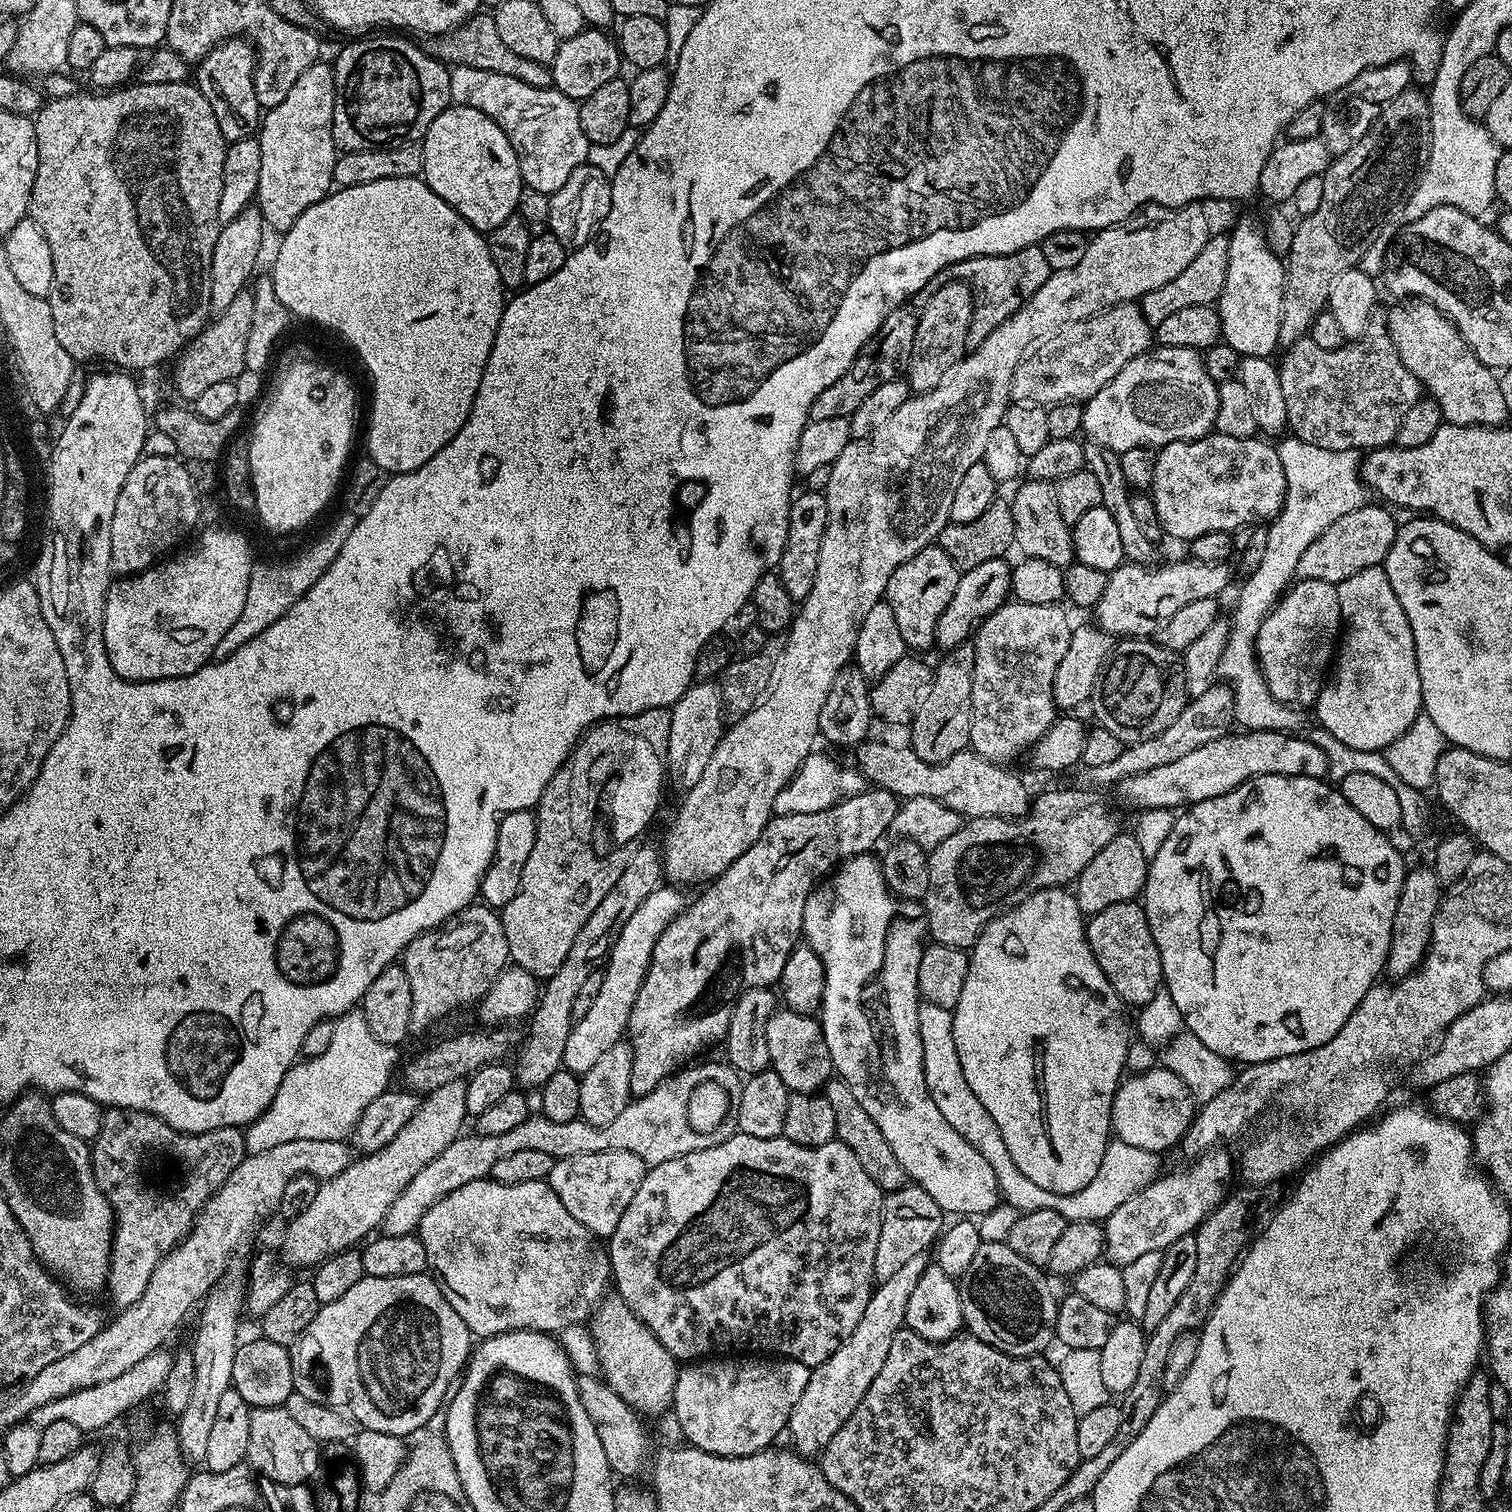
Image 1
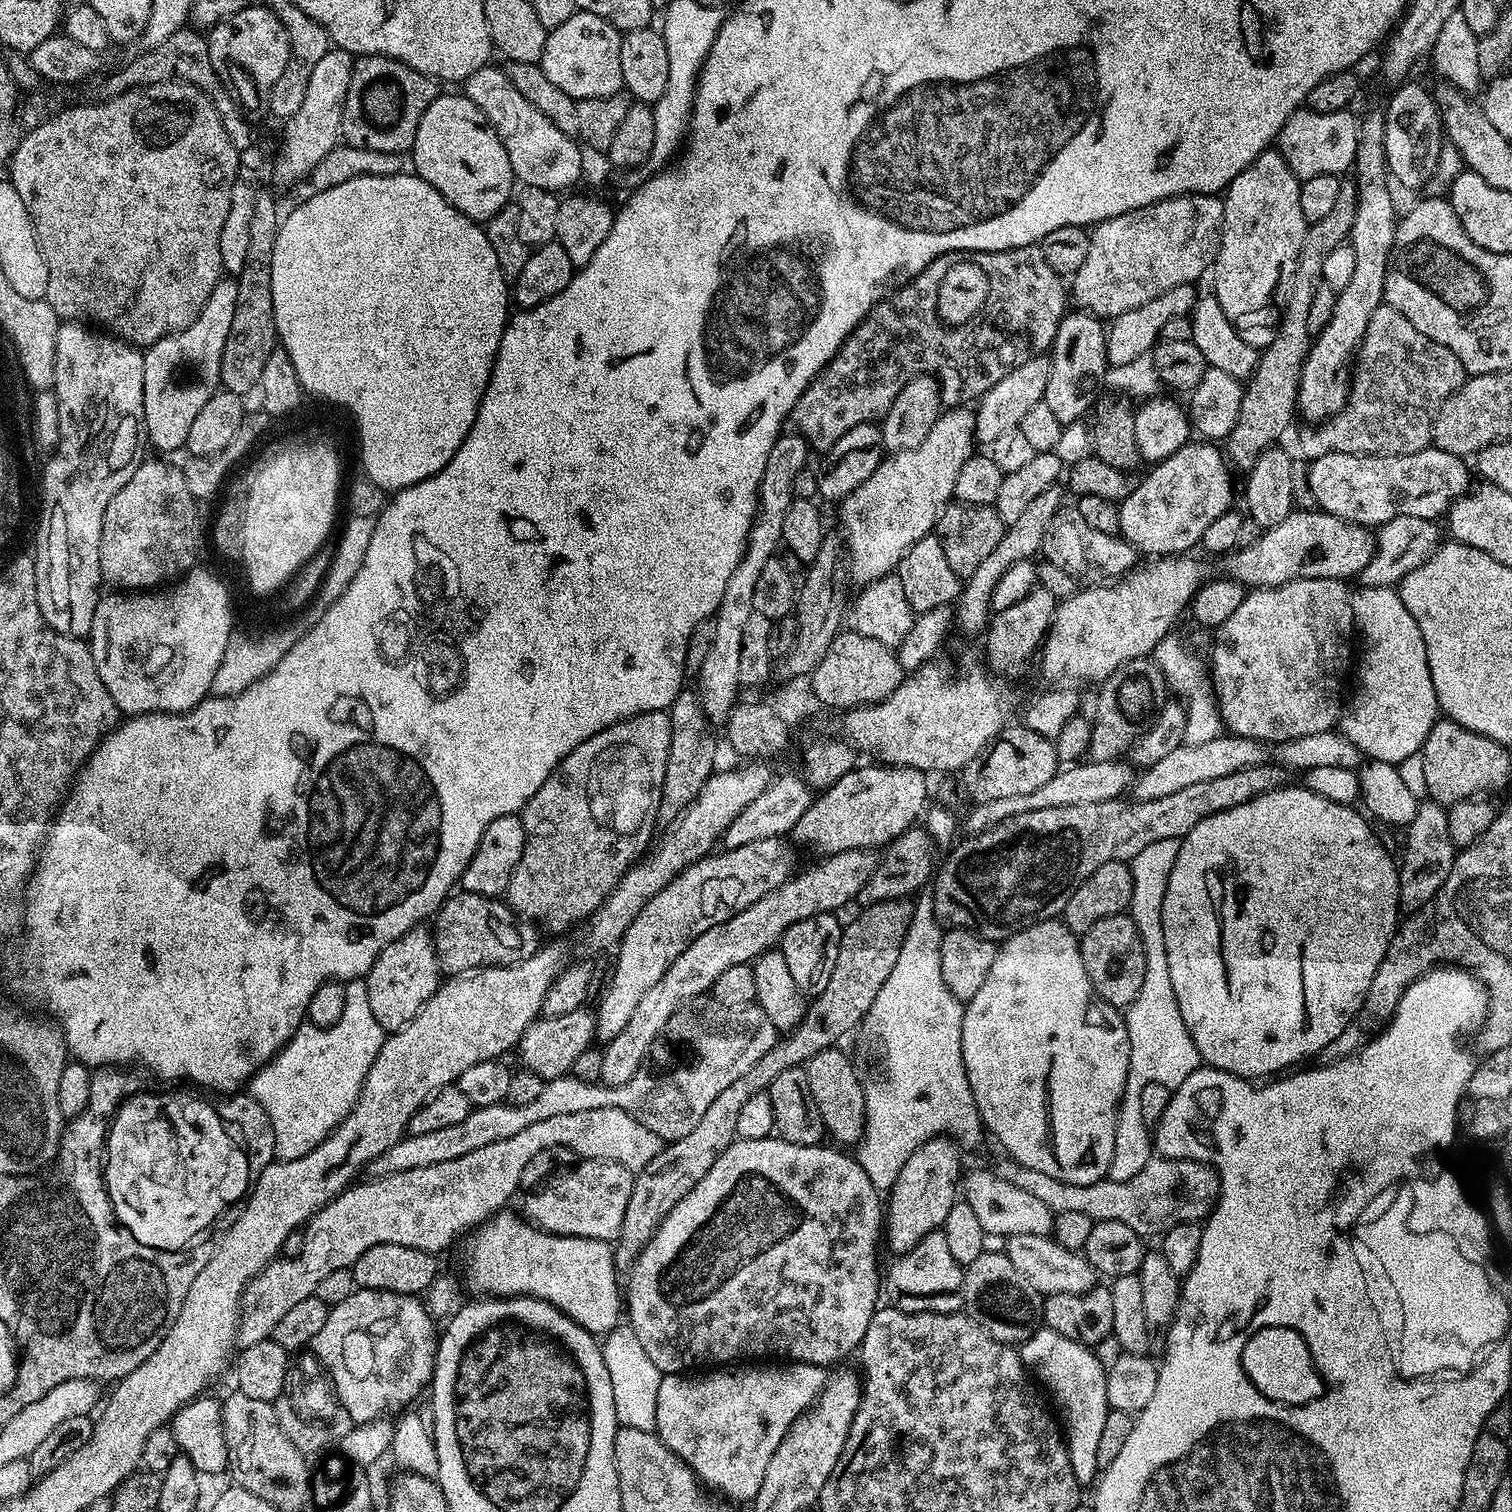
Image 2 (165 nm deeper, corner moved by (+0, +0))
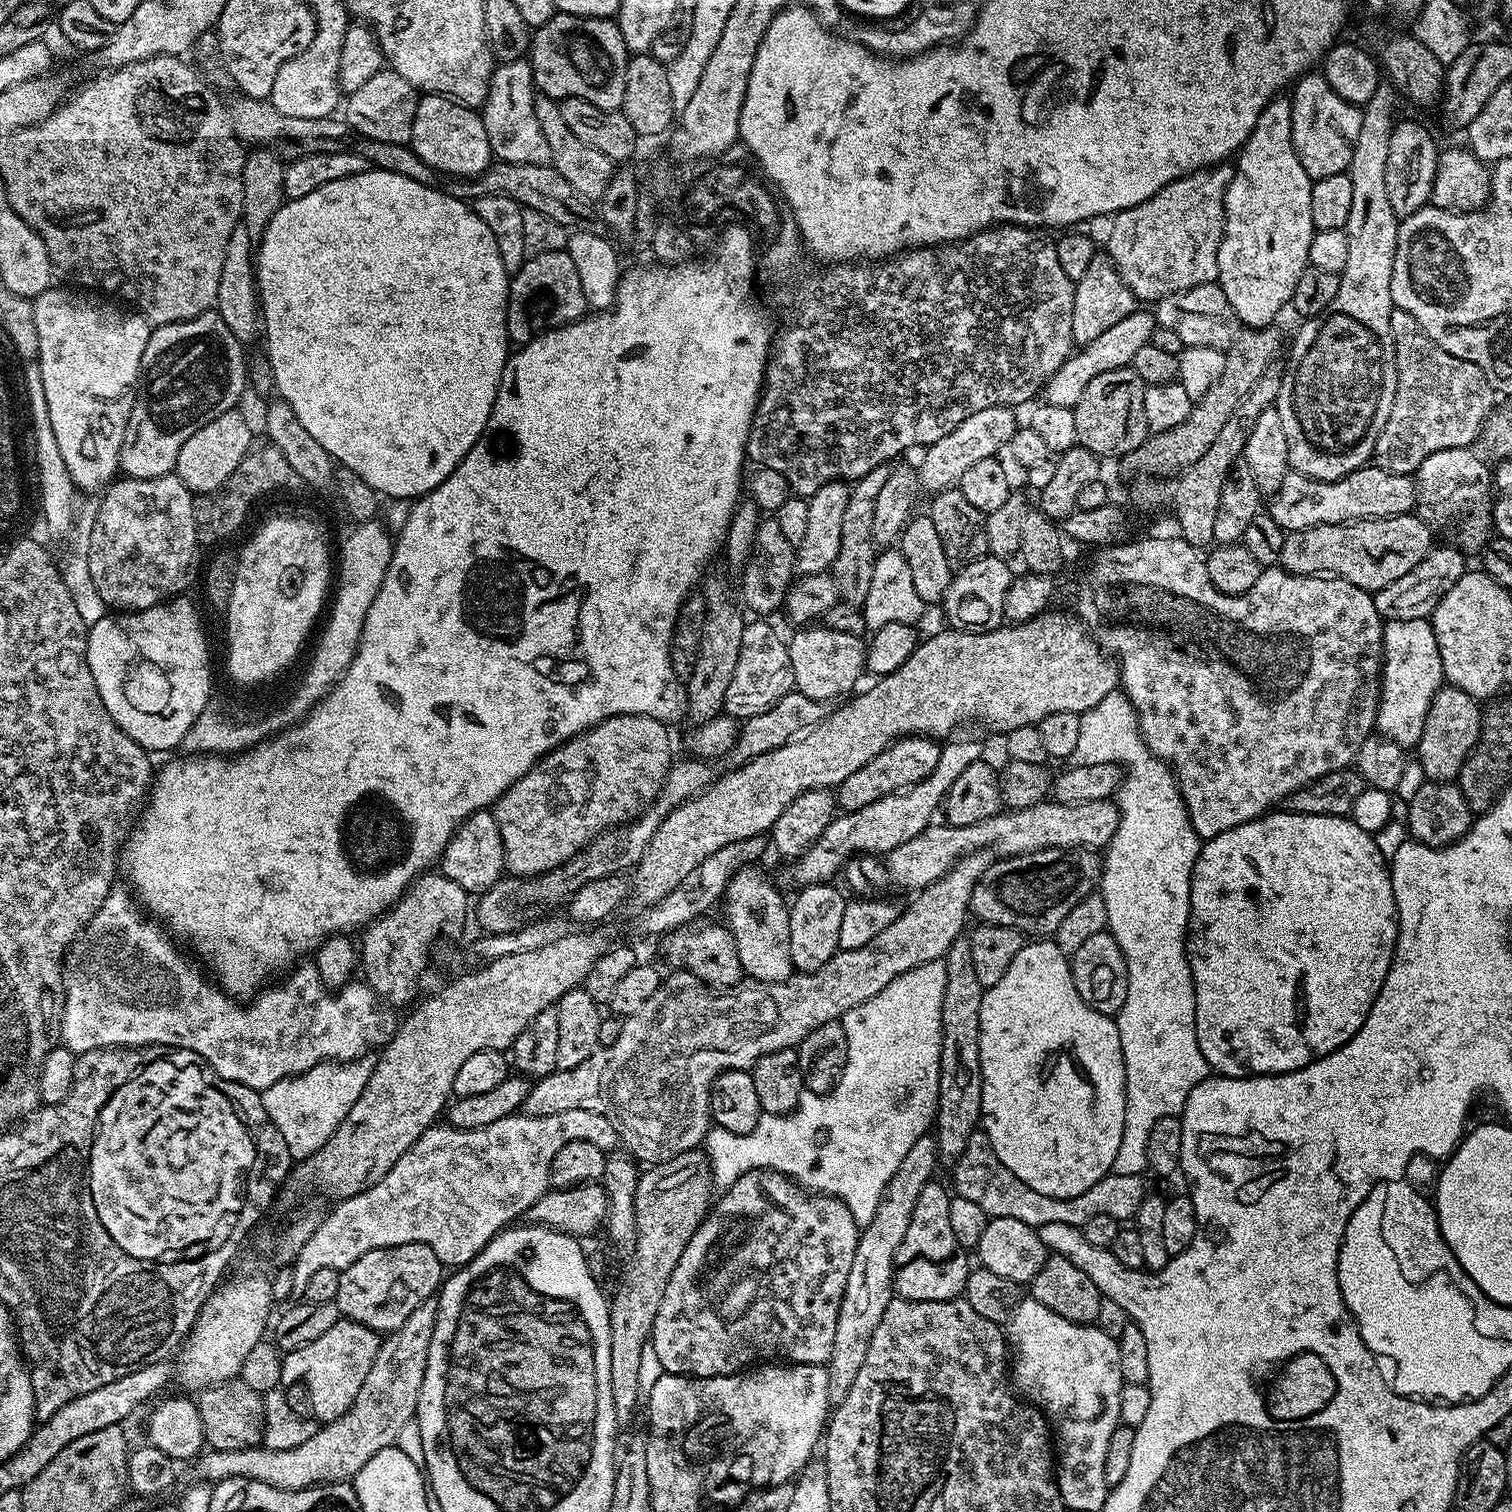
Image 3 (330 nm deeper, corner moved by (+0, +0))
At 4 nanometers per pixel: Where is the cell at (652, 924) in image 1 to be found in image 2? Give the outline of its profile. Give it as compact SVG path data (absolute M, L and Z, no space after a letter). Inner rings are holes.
M778 836L762 838L758 842L746 842L746 846L703 856L689 868L681 870L646 902L646 906L642 906L638 918L630 922L626 934L620 939L615 953L616 969L600 996L600 1005L595 1005L597 1041L618 1038L646 990L666 974L670 962L674 962L674 958L678 958L678 954L682 954L698 934L706 934L710 926L726 922L789 880L794 872L792 852L784 843Z

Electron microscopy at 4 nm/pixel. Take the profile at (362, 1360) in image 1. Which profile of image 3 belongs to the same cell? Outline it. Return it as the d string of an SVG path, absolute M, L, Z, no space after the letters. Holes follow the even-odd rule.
M341 1319L322 1338L317 1338L315 1342L310 1342L310 1346L302 1346L298 1350L287 1353L282 1359L281 1385L296 1384L301 1380L304 1388L308 1391L308 1404L312 1407L311 1415L317 1421L327 1422L340 1418L350 1410L351 1404L355 1400L355 1395L362 1387L362 1382L366 1379L372 1363L375 1362L375 1355L380 1348L381 1337L374 1330L362 1326L353 1320Z

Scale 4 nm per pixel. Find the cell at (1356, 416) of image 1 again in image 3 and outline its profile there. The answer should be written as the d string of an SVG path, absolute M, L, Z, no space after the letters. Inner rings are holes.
M1393 307L1390 334L1394 338L1398 386L1394 406L1390 406L1390 418L1386 418L1386 426L1378 434L1374 464L1394 474L1412 476L1438 450L1475 445L1498 396L1474 362L1454 358L1454 354L1442 350L1406 310Z

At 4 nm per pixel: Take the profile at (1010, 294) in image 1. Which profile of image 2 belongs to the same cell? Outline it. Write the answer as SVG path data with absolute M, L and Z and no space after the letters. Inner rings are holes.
M1027 244L1026 246L1018 246L1017 248L1002 250L1001 252L975 253L974 263L986 274L986 278L990 282L990 294L986 298L984 309L982 309L980 315L970 322L955 325L954 331L945 327L938 314L938 286L942 286L942 278L946 278L946 270L950 270L950 266L953 263L954 260L951 255L934 258L909 284L904 284L901 288L897 288L891 296L886 296L875 304L868 311L868 315L864 317L863 322L844 340L843 346L836 351L832 361L812 379L808 389L801 394L798 402L792 408L790 417L791 423L796 423L796 426L794 426L795 431L807 440L809 449L816 451L817 448L820 454L824 454L833 448L844 434L853 430L860 423L883 421L884 416L894 402L894 398L898 398L898 394L906 386L906 382L910 382L914 376L931 373L931 375L935 376L937 384L940 385L943 403L948 406L964 406L969 402L979 401L984 393L989 392L1008 373L1009 368L1017 368L1019 364L1024 364L1035 356L1044 356L1051 349L1056 337L1056 331L1060 325L1060 319L1066 315L1066 307L1064 308L1064 300L1066 304L1066 284L1058 273L1050 270L1050 265L1046 263L1046 258L1042 258L1042 250L1037 245Z

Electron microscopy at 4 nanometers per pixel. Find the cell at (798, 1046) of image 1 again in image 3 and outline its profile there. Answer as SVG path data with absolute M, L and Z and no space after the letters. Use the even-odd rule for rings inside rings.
M745 866L732 875L728 889L722 897L722 909L728 915L726 927L734 934L734 946L738 946L738 962L742 962L744 976L758 982L787 982L794 975L790 958L789 901L768 881L760 866Z

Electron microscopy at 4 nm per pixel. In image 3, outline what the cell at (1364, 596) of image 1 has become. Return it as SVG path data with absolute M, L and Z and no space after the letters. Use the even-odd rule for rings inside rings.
M1390 620L1384 626L1384 667L1380 682L1380 706L1376 715L1375 731L1385 740L1392 740L1397 746L1405 750L1415 749L1416 744L1422 738L1422 726L1426 722L1426 710L1430 710L1430 702L1436 691L1445 683L1444 671L1442 670L1442 654L1438 654L1438 638L1434 638L1434 630L1428 620Z

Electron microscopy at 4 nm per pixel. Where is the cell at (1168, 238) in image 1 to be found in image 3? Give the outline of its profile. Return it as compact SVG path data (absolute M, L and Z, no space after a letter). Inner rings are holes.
M1225 162L1192 172L1158 190L1154 198L1111 217L1106 255L1114 262L1122 282L1126 282L1137 301L1155 302L1194 286L1217 283L1218 246L1224 237L1224 195L1232 181L1233 171L1233 165Z

